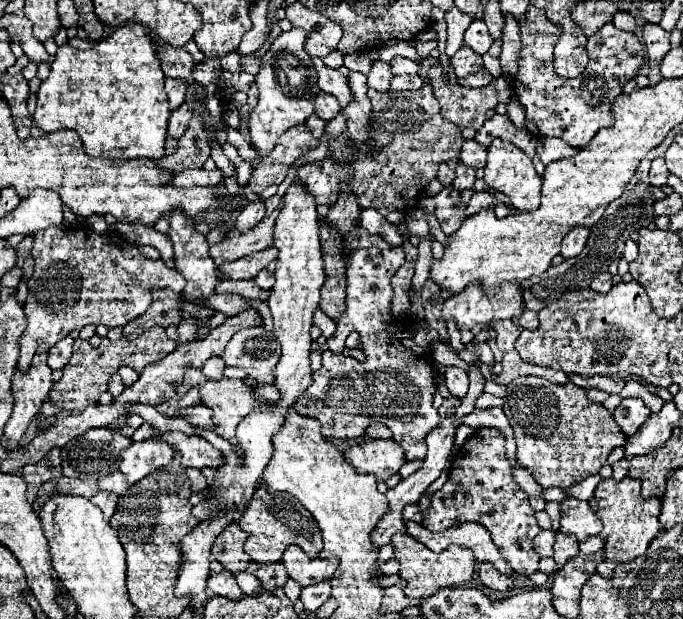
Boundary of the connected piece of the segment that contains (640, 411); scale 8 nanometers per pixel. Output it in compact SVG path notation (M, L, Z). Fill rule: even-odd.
M626 398L622 400L622 404L616 408L614 418L618 422L618 426L622 428L622 432L626 436L632 436L640 430L640 426L648 420L652 412L646 408L646 404L640 398Z

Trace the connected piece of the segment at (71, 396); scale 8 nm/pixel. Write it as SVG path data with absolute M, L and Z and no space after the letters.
M154 326L154 328L146 330L136 340L120 338L120 340L112 342L108 338L102 338L98 348L92 348L88 340L78 338L74 344L72 358L62 368L62 380L56 382L50 392L50 400L52 400L52 404L56 404L62 410L84 410L86 406L92 406L98 402L98 396L102 392L106 392L106 388L108 388L108 378L112 374L116 374L120 366L130 366L136 372L142 372L146 364L154 364L154 362L162 360L174 348L176 348L176 344L166 336L162 326Z

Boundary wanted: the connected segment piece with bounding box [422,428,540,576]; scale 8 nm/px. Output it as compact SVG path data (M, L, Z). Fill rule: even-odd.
M496 428L476 430L466 440L452 462L448 482L432 496L432 502L422 518L424 528L432 532L446 530L460 522L482 524L516 574L530 576L538 570L540 556L532 548L532 540L540 528L534 518L534 508L528 504L526 492L512 478L510 462L504 454L504 434Z

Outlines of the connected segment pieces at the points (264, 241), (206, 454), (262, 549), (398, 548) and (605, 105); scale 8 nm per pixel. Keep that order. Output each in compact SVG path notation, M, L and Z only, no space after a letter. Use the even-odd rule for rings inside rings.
M276 208L250 232L236 232L236 230L228 232L224 242L210 248L210 258L216 262L216 266L220 266L222 262L232 262L236 258L244 258L248 254L270 248L274 242L274 226L276 226L278 212L280 208Z
M164 432L160 434L164 442L168 442L174 450L184 452L184 466L192 468L220 468L224 466L224 456L210 442L200 436L186 436L182 432Z
M264 484L256 486L256 492L248 502L238 526L250 534L244 544L244 552L256 564L278 562L280 556L286 552L286 548L292 544L302 548L312 558L318 558L318 554L322 552L322 536L312 514L294 496L282 492L270 494Z
M394 534L392 536L392 546L394 546L392 558L400 562L400 572L398 574L400 574L402 580L406 580L404 594L408 598L428 598L438 588L462 586L474 574L476 560L474 560L472 552L468 548L464 548L464 546L450 546L448 550L436 554L436 552L430 552L422 542L414 540L408 534Z
M528 6L528 12L524 14L526 18L520 22L520 64L512 82L514 96L526 114L524 130L534 136L556 136L570 146L584 148L584 144L588 144L600 128L614 124L612 98L622 94L620 74L624 74L624 84L638 76L638 70L644 64L644 48L634 32L618 30L612 22L608 22L602 30L588 38L586 52L590 60L582 75L564 80L556 76L552 64L554 44L561 29L554 26L544 16L544 10L536 6Z

